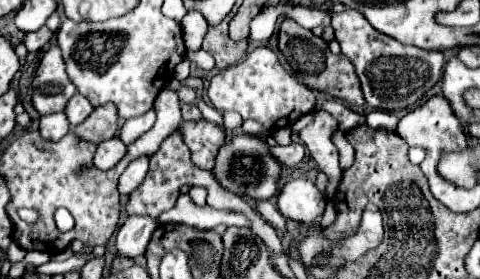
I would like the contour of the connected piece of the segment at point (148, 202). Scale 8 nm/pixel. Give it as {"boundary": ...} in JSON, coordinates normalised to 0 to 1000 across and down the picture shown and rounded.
{"boundary":[[[375,473],[354,480],[354,487],[338,509],[333,538],[329,538],[325,552],[317,552],[317,566],[313,566],[313,609],[308,609],[296,667],[288,667],[288,674],[271,695],[271,724],[267,724],[267,738],[263,738],[263,760],[267,760],[267,767],[292,767],[292,774],[329,781],[333,760],[342,760],[342,753],[350,753],[350,746],[358,746],[358,738],[367,731],[367,710],[375,703],[375,674],[379,674],[383,659],[429,674],[429,681],[433,681],[433,724],[438,724],[442,746],[508,767],[508,774],[523,792],[533,846],[546,853],[546,864],[571,900],[590,903],[585,853],[577,846],[575,824],[538,774],[538,760],[529,753],[529,738],[525,738],[517,717],[504,717],[504,710],[496,710],[492,695],[471,688],[471,681],[458,674],[458,659],[442,638],[442,616],[438,616],[438,609],[417,609],[417,602],[408,602],[408,595],[396,581],[396,538],[388,530]]]}

